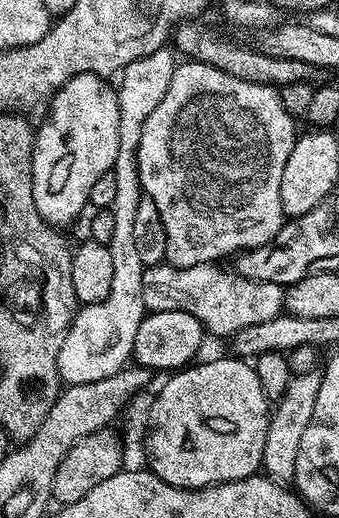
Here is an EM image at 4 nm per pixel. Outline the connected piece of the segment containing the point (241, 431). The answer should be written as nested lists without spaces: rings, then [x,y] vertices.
[[[233,355],[228,356],[221,357],[218,361],[205,361],[202,365],[193,363],[180,371],[174,372],[170,382],[167,383],[167,387],[164,387],[163,391],[159,393],[154,406],[151,407],[148,436],[145,439],[145,446],[148,449],[148,468],[159,479],[163,479],[180,489],[205,489],[208,485],[231,483],[244,477],[254,476],[261,469],[263,443],[267,443],[267,431],[269,430],[271,402],[263,395],[263,387],[259,387],[259,375],[255,375],[252,364],[248,360],[238,359]]]

